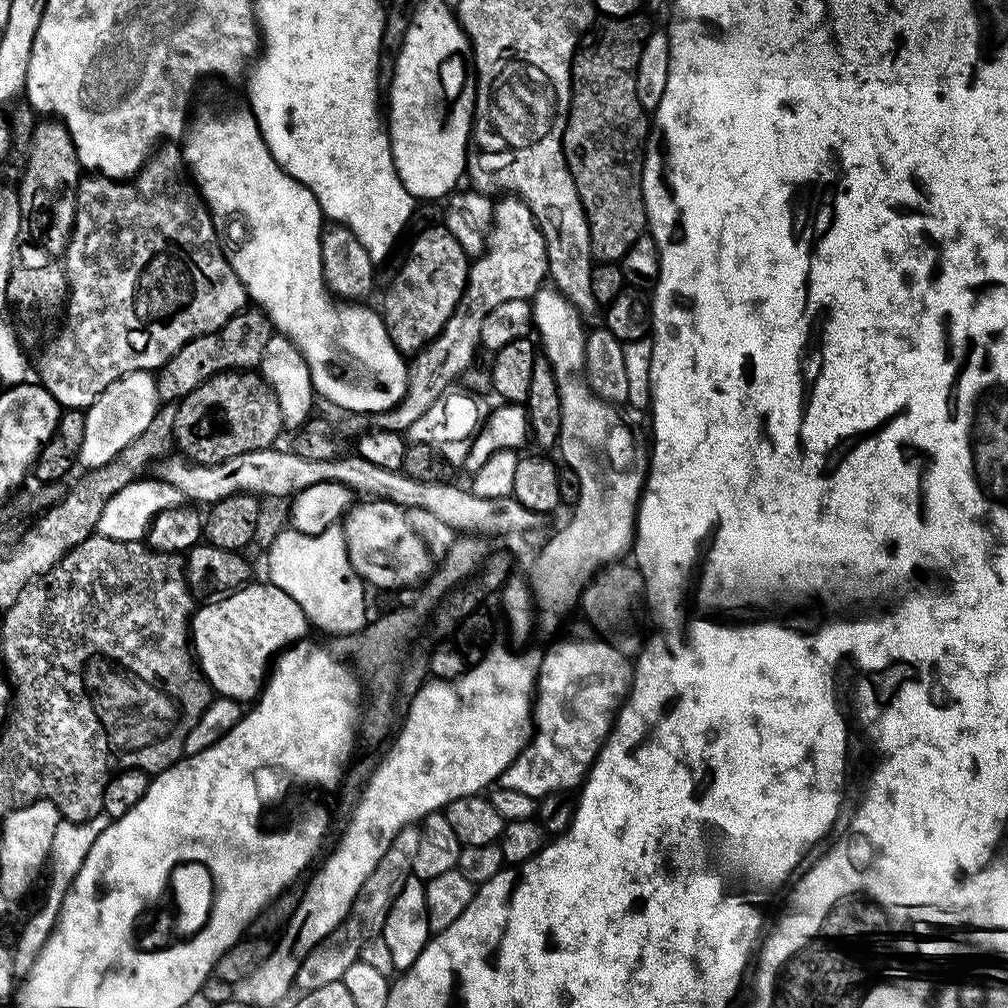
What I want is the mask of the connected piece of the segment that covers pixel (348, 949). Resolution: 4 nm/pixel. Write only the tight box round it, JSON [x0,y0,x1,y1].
[294,824,420,993]

